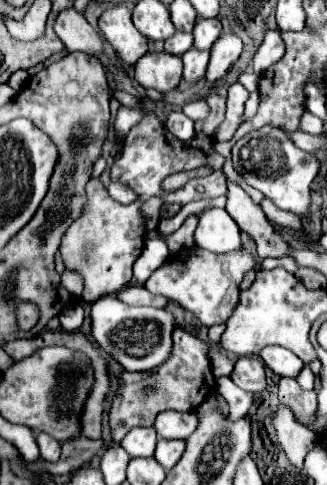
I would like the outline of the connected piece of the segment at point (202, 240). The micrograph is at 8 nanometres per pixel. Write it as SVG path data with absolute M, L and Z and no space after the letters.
M210 208L200 214L194 240L196 246L210 250L214 254L228 254L242 246L240 228L222 208Z

